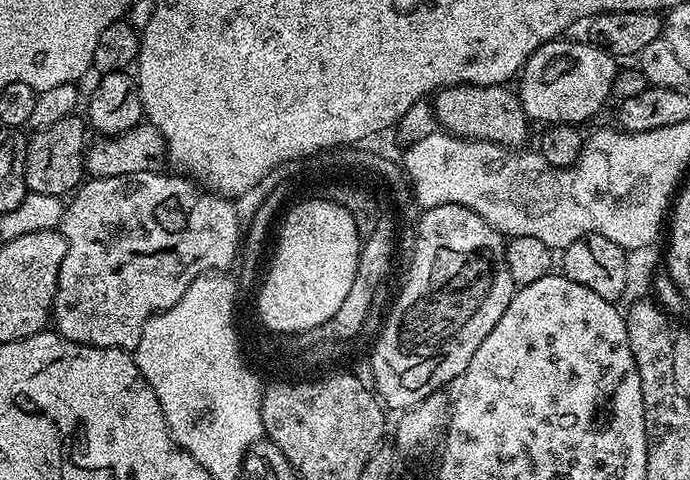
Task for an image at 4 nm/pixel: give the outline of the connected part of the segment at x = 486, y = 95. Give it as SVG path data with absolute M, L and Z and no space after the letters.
M455 84L453 88L442 88L435 93L434 111L437 125L443 131L462 140L485 140L502 144L505 148L519 149L528 136L530 121L520 105L519 95L503 84L474 86Z

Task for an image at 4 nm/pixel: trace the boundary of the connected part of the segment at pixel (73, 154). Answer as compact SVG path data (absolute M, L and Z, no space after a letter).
M73 114L54 126L33 131L26 150L26 186L38 196L67 197L75 193L86 176L86 145L90 136L84 133L86 124Z

